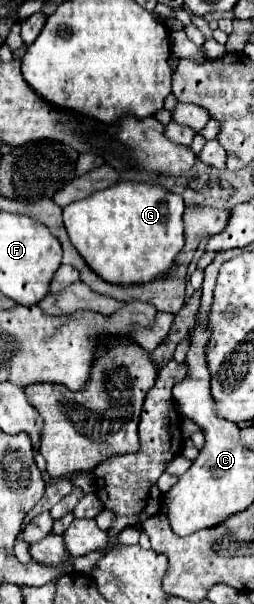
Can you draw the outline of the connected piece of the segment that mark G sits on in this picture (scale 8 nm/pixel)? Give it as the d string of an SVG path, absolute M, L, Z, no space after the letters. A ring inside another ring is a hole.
M120 182L64 208L72 246L92 272L110 284L146 284L164 276L184 248L184 202L160 186Z

